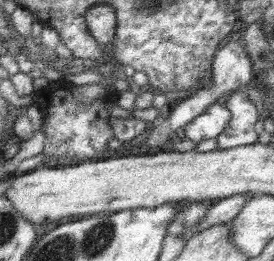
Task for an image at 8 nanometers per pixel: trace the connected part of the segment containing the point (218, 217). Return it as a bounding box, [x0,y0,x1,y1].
[178,194,255,242]

